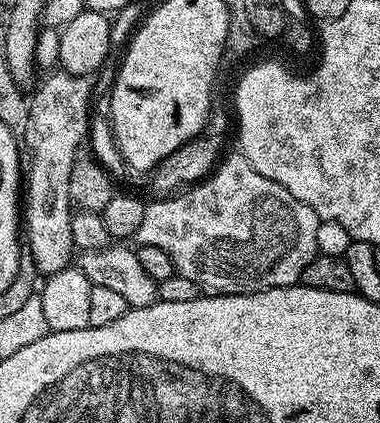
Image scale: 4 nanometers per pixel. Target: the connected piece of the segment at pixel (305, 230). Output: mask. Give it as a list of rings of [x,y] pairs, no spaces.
[[[242,151],[234,152],[231,154],[228,152],[218,162],[210,176],[204,177],[202,181],[191,185],[186,191],[180,192],[178,195],[167,195],[162,199],[155,199],[153,203],[150,202],[145,211],[145,219],[141,219],[141,227],[137,227],[134,240],[139,245],[161,247],[161,251],[165,251],[165,255],[169,255],[169,259],[173,259],[173,267],[178,276],[193,279],[193,283],[197,283],[200,290],[211,295],[256,293],[262,289],[284,289],[290,285],[300,284],[305,267],[309,267],[311,260],[319,253],[317,227],[321,219],[313,211],[313,207],[301,203],[301,199],[293,199],[293,195],[289,195],[289,191],[285,191],[285,187],[281,187],[281,183],[273,183],[273,179],[265,179],[265,175],[261,175],[261,171],[257,171],[257,167],[253,167],[253,163],[249,163],[249,159]]]

